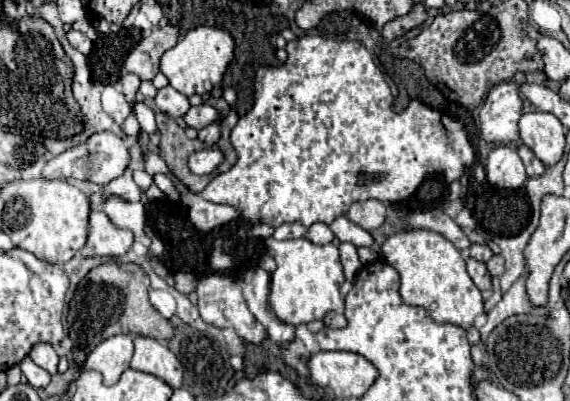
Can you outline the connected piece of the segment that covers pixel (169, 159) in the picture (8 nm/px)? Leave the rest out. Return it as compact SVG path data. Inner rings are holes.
M158 114L158 126L160 126L160 156L168 164L170 172L186 186L190 192L202 192L204 186L212 180L214 174L206 176L196 176L188 168L188 156L200 148L198 140L190 140L184 134L184 128L176 124L174 118L166 114Z

